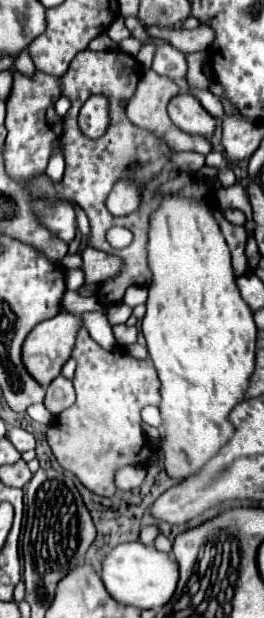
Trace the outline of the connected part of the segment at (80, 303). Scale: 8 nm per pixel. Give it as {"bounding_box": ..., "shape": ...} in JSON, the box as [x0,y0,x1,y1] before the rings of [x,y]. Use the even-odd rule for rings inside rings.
{"bounding_box":[62,290,106,314],"shape":[[[70,290],[64,294],[62,304],[66,306],[68,312],[76,312],[76,314],[82,314],[82,312],[88,312],[88,310],[102,310],[102,312],[106,312],[106,308],[100,306],[94,296],[82,298],[78,292],[70,292]]]}

